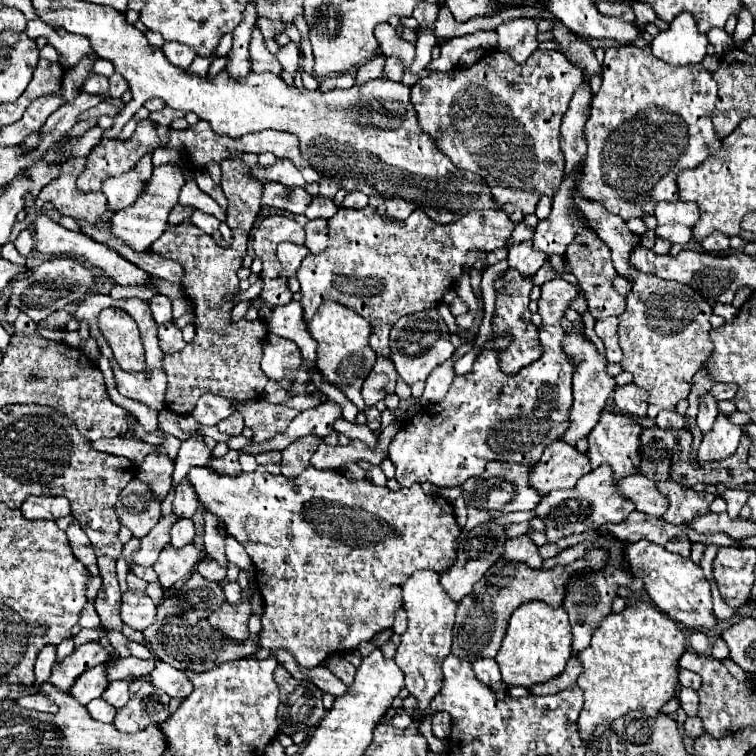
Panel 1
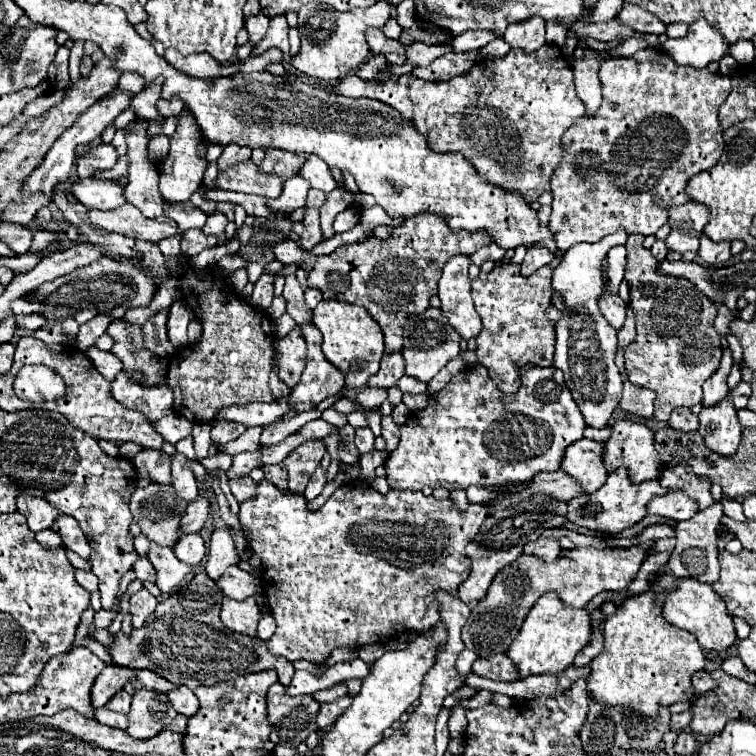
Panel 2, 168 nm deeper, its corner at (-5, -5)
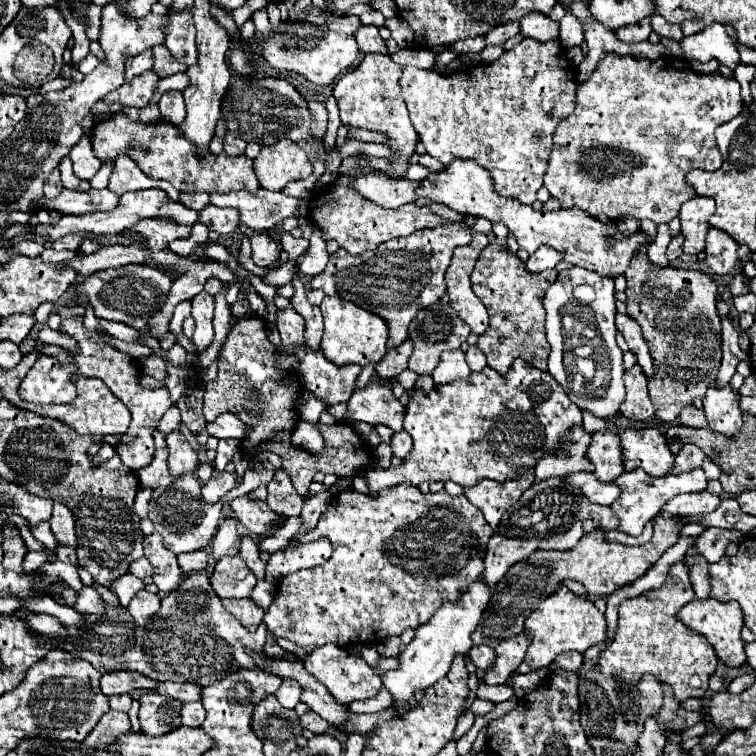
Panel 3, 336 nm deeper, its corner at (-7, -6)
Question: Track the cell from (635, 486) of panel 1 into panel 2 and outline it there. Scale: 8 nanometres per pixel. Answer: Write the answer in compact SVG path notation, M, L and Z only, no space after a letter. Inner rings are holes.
M670 491L664 497L654 497L654 501L648 503L648 513L650 515L660 515L668 517L674 521L686 521L698 511L698 503L682 491Z

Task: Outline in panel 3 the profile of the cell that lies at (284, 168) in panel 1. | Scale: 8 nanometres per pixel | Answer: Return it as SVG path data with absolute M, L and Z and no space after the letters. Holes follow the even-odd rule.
M116 114L114 118L94 126L92 144L100 160L114 160L118 154L128 154L130 158L134 158L134 162L146 176L170 180L178 192L212 194L212 192L236 192L236 190L248 190L248 192L260 190L260 184L256 182L256 174L252 168L252 160L248 156L228 158L222 152L218 158L214 156L208 158L208 162L196 162L196 150L192 150L192 142L180 138L180 130L176 130L176 126L170 122L140 124L140 122L132 122L124 114Z

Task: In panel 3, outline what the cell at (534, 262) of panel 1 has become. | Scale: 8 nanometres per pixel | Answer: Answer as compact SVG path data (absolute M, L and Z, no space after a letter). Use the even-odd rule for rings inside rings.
M540 246L528 260L526 260L526 270L528 272L542 272L548 268L554 268L562 260L562 254L558 250L552 250L550 246Z

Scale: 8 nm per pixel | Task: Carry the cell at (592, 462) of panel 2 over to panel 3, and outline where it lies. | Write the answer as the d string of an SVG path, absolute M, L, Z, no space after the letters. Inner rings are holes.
M612 432L592 434L592 442L588 446L586 458L594 466L592 474L600 482L614 482L624 472L622 458L620 458L618 434L612 434Z

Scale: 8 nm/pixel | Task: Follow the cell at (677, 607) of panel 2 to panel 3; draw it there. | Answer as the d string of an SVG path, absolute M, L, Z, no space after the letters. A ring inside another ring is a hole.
M706 598L706 600L692 600L688 604L684 604L680 608L678 620L684 622L688 628L696 630L698 634L702 634L704 638L708 638L708 642L712 644L716 656L728 664L728 666L740 666L746 662L746 654L744 654L744 640L740 638L740 630L744 626L742 620L742 610L738 602L718 602L716 598Z

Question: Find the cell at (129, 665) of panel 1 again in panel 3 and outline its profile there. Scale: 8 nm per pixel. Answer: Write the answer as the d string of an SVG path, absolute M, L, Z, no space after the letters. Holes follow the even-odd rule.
M158 682L156 686L158 694L188 702L188 700L200 700L200 692L202 688L198 684L176 684L176 682Z

